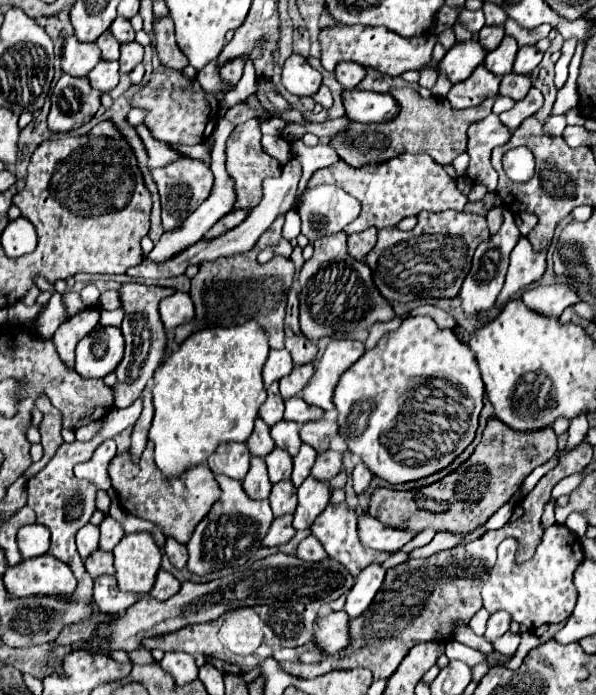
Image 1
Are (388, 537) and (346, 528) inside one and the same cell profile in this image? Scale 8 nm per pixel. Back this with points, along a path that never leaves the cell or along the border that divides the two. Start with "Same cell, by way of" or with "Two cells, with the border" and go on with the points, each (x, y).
Two cells, with the border (359, 517), (357, 533), (360, 542), (366, 548), (371, 549)

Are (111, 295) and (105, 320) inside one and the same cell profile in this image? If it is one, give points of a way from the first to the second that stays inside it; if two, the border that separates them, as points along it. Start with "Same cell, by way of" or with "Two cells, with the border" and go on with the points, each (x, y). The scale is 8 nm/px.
Two cells, with the border (101, 310), (112, 311), (121, 307)

